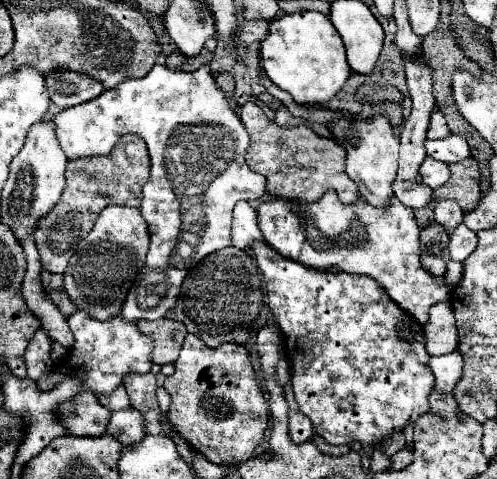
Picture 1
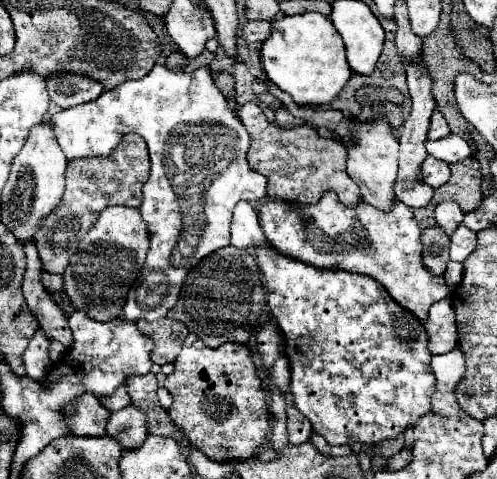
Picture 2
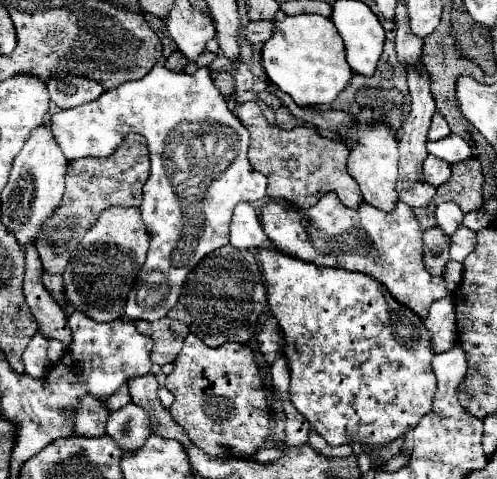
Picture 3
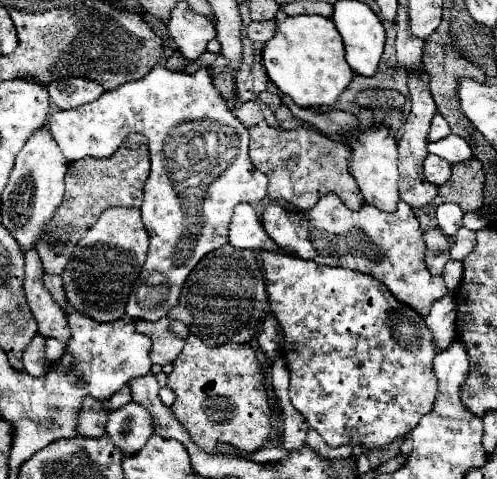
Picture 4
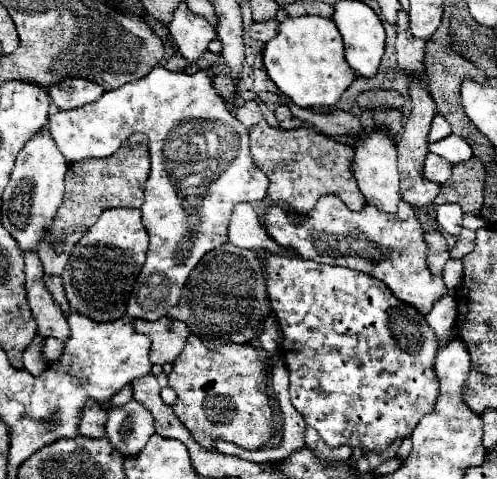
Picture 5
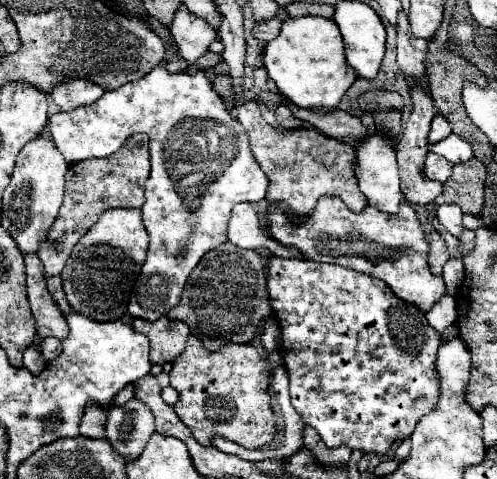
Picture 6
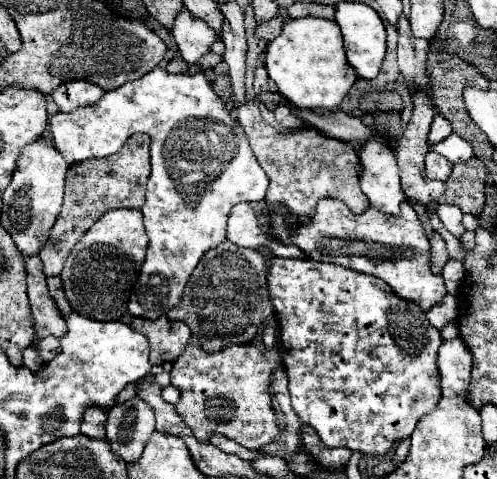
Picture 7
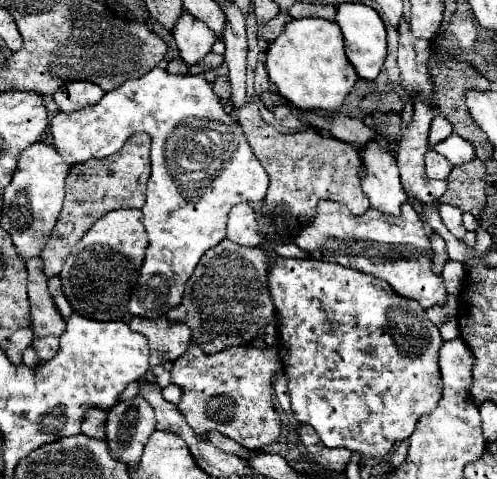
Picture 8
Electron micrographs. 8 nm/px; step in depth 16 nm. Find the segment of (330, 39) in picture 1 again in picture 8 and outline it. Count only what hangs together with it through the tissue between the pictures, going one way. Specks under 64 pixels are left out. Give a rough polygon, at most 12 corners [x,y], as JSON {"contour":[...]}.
{"contour":[[290,20],[266,70],[300,110],[338,112],[358,80],[338,24]]}

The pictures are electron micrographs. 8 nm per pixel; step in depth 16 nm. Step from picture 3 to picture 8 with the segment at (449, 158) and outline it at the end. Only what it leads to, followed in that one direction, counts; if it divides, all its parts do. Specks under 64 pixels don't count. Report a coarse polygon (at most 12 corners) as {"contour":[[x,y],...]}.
{"contour":[[458,134],[448,136],[432,150],[456,164],[476,156],[474,146]]}

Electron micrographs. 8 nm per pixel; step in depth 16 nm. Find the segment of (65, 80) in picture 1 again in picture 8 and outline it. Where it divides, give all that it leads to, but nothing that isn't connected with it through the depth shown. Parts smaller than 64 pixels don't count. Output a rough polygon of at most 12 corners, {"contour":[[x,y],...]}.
{"contour":[[68,82],[52,98],[62,112],[96,104],[104,90],[92,82]]}

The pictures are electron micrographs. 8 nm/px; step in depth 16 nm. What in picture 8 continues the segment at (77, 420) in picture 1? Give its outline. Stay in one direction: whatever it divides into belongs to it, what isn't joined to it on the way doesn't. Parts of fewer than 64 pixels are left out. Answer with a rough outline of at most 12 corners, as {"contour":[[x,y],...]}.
{"contour":[[88,408],[82,434],[104,440],[106,412]]}

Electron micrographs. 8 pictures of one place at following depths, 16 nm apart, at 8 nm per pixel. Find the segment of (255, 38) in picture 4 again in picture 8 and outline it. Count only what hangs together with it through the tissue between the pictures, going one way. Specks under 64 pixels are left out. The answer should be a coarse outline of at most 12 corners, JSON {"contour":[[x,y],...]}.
{"contour":[[288,12],[258,26],[258,36],[276,40],[290,20]]}

